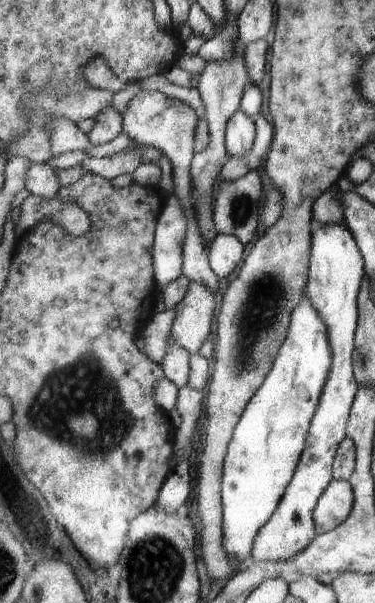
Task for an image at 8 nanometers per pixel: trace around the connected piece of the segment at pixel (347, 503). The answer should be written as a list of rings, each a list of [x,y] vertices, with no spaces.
[[[335,479],[329,489],[324,491],[314,513],[318,536],[338,529],[353,514],[356,498],[356,491],[350,480]]]

